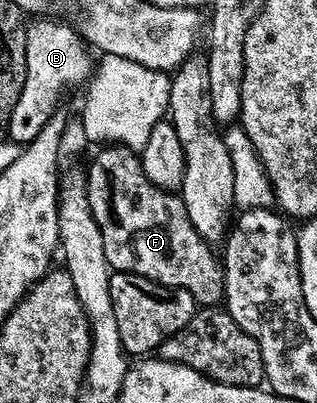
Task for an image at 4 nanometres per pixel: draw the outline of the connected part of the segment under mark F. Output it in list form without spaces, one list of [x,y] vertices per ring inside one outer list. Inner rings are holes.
[[[121,144],[102,146],[94,156],[90,168],[85,169],[88,202],[92,210],[92,218],[96,218],[96,226],[100,226],[100,234],[104,238],[104,258],[114,272],[131,272],[140,274],[152,282],[160,282],[169,288],[188,290],[192,294],[195,305],[218,306],[223,303],[224,274],[219,253],[200,234],[196,234],[196,226],[188,218],[188,210],[184,206],[181,195],[156,186],[144,174],[139,153],[133,148],[124,148]]]

